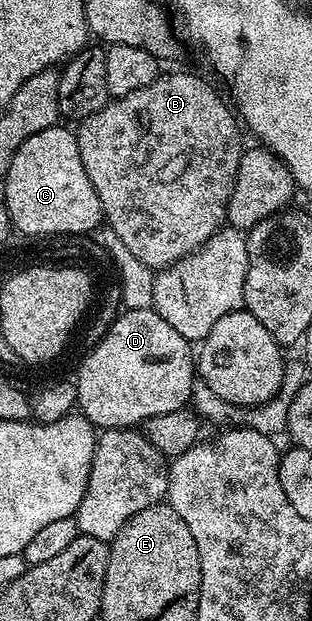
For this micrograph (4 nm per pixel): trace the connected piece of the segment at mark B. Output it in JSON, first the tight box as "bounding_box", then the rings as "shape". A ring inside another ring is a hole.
{"bounding_box":[75,72,245,271],"shape":[[[160,72],[145,87],[137,91],[129,91],[129,95],[108,100],[107,105],[101,111],[82,118],[78,122],[79,129],[75,133],[77,147],[81,151],[81,164],[85,166],[85,175],[89,175],[89,183],[93,183],[93,191],[97,191],[97,199],[101,199],[101,207],[106,224],[115,232],[117,239],[141,259],[141,263],[148,265],[152,271],[167,268],[175,264],[181,258],[189,256],[195,250],[201,248],[214,233],[224,228],[227,219],[227,204],[231,198],[231,192],[235,186],[235,177],[239,174],[239,161],[243,157],[245,142],[239,138],[240,122],[233,112],[232,106],[219,98],[219,93],[211,85],[206,85],[199,77],[191,73],[167,73]]]}

